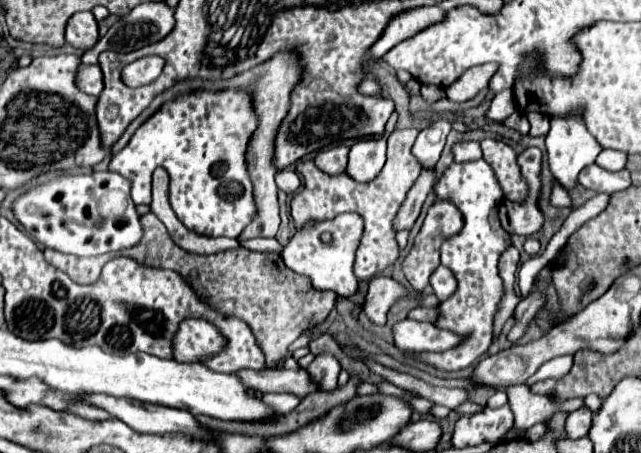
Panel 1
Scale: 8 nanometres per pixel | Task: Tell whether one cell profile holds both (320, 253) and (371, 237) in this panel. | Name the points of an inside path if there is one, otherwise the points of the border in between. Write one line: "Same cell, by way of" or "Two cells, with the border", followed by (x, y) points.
Two cells, with the border (356, 214), (362, 217), (363, 232), (358, 249), (356, 250), (354, 272)

